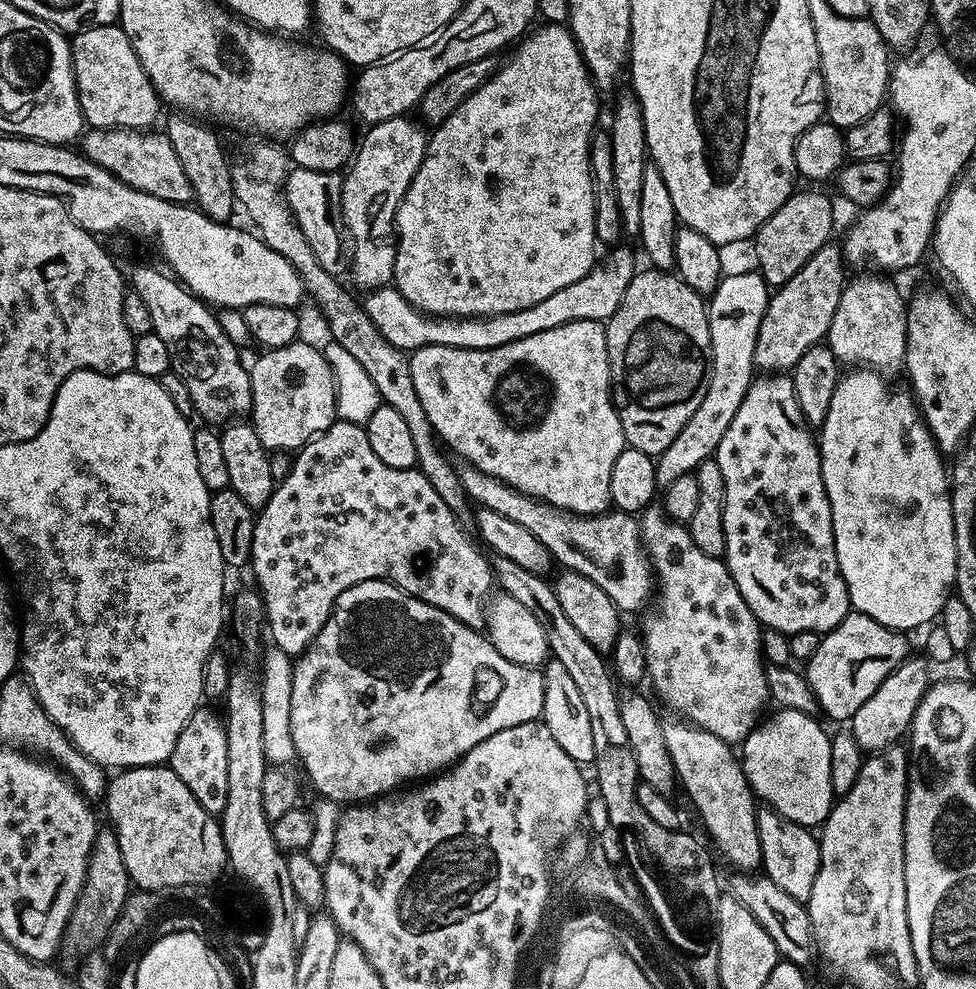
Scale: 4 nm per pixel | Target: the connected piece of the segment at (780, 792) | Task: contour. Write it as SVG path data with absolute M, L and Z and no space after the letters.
M780 708L770 716L757 724L742 742L744 777L748 779L749 789L759 799L761 796L773 812L809 830L815 829L823 825L834 803L829 733L824 733L815 715L806 712Z

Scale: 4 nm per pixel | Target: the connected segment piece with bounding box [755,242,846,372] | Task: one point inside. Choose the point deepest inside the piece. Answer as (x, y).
(798, 316)

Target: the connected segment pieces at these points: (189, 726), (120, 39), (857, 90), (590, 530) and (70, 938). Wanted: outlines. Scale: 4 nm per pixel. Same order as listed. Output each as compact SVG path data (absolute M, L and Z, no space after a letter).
M207 706L197 708L196 713L186 722L182 734L178 734L178 742L174 742L174 750L170 766L182 782L186 782L186 790L198 798L198 806L210 815L219 817L226 806L226 730L224 721L215 716Z
M116 24L89 26L75 33L70 43L76 93L87 127L151 129L162 101L124 29Z
M827 2L815 9L814 19L816 40L820 44L820 68L824 73L827 119L841 130L856 127L885 103L890 79L890 49L871 19L850 20L836 16Z
M464 462L456 468L456 473L460 479L460 485L465 497L469 501L473 500L473 505L494 510L494 514L502 514L502 518L510 518L510 522L518 522L518 526L526 526L542 546L552 555L553 561L561 569L569 572L577 572L590 582L602 586L606 594L620 609L621 613L639 613L645 607L648 595L654 592L654 573L652 565L648 562L648 553L644 551L644 543L640 540L640 522L635 515L619 510L609 510L598 516L573 516L561 509L552 508L542 500L535 500L532 496L520 492L517 488L512 488L506 482L502 482L497 476L486 474L478 470L474 465Z
M111 830L97 831L96 841L88 859L88 876L84 879L84 889L68 920L67 943L99 945L107 936L112 923L118 918L122 906L130 895L130 881L126 862L122 860L122 850L116 841L116 834Z

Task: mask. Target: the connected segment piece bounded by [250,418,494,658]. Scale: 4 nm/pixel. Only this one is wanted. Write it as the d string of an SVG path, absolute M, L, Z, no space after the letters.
M337 419L325 430L322 435L315 436L308 441L303 448L295 453L294 459L289 463L286 475L277 483L272 491L272 497L259 509L256 516L256 525L254 526L254 538L252 539L252 558L250 561L250 572L256 575L255 587L260 593L260 598L264 602L264 618L266 621L266 632L272 635L271 643L275 647L283 650L291 658L300 655L308 649L308 643L322 630L322 626L327 622L328 616L332 612L332 607L336 604L338 594L350 586L354 586L363 580L388 580L397 588L401 588L408 596L418 598L438 610L452 616L460 624L465 624L467 628L479 629L485 623L485 608L490 599L490 593L494 588L494 573L489 557L479 547L472 545L473 537L456 528L457 517L438 498L438 490L430 486L430 482L420 473L419 467L415 468L395 468L386 466L378 454L370 446L367 427L363 424L346 422Z

